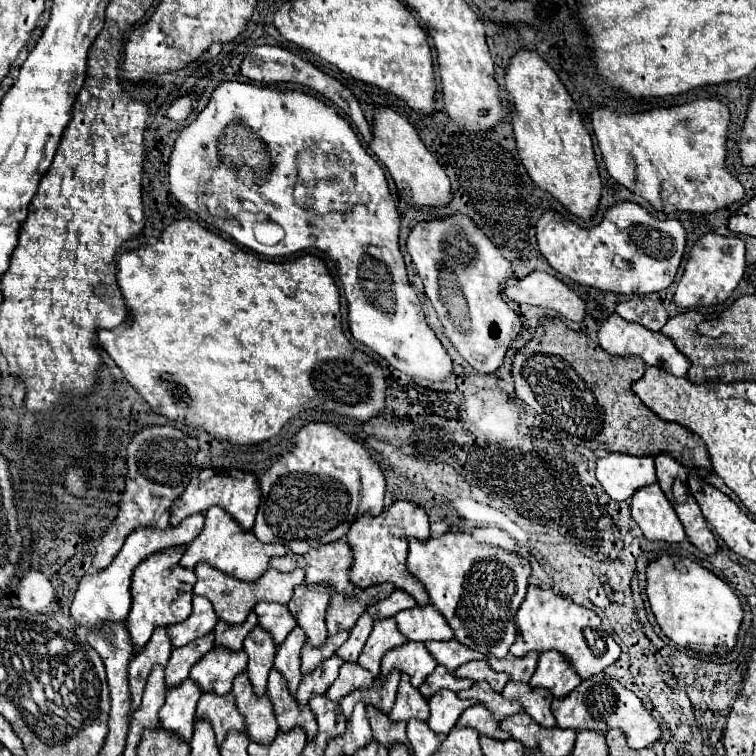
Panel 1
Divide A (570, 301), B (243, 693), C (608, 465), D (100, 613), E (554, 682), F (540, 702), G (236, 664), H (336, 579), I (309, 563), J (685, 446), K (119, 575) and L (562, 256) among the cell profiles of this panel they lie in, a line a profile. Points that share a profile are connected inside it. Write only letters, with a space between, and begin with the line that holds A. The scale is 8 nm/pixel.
A
B
C
D K
E
F
G
H I
J
L

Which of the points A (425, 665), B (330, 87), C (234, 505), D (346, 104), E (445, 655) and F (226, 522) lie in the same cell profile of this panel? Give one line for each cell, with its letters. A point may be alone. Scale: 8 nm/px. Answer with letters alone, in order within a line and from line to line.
A
B D
C
E
F

